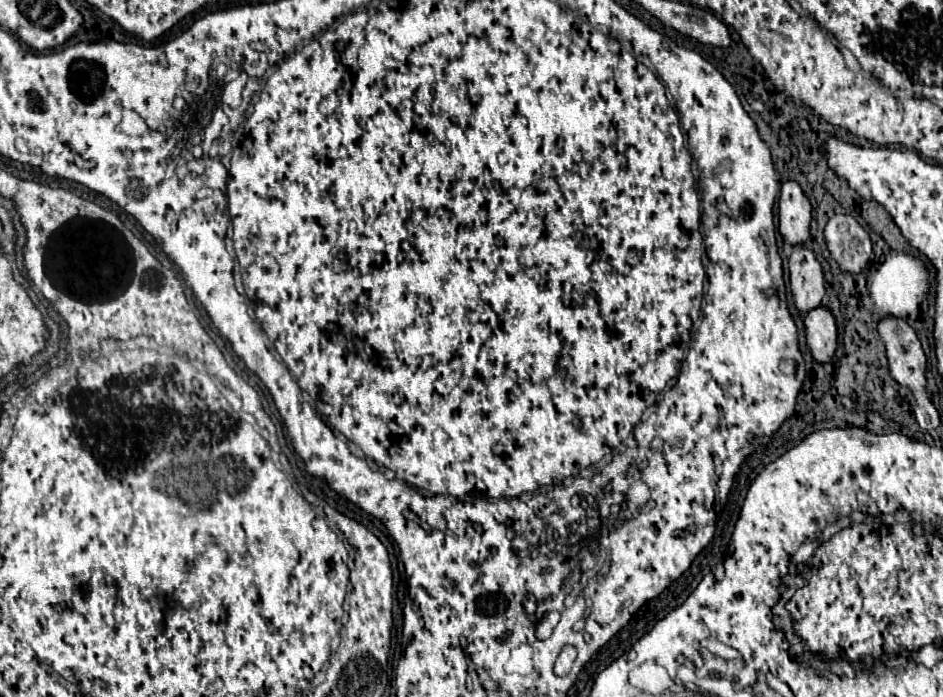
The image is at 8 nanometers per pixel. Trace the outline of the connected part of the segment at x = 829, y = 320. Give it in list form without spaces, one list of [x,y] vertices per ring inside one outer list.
[[[820,305],[808,311],[804,323],[806,323],[806,341],[812,351],[812,357],[820,363],[830,361],[838,347],[838,327],[830,307]]]

